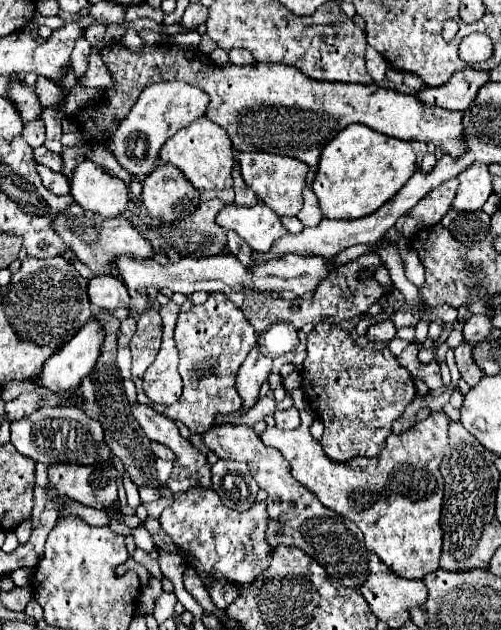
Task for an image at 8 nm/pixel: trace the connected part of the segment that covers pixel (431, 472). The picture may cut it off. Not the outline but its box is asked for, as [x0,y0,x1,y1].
[259,419,447,579]

